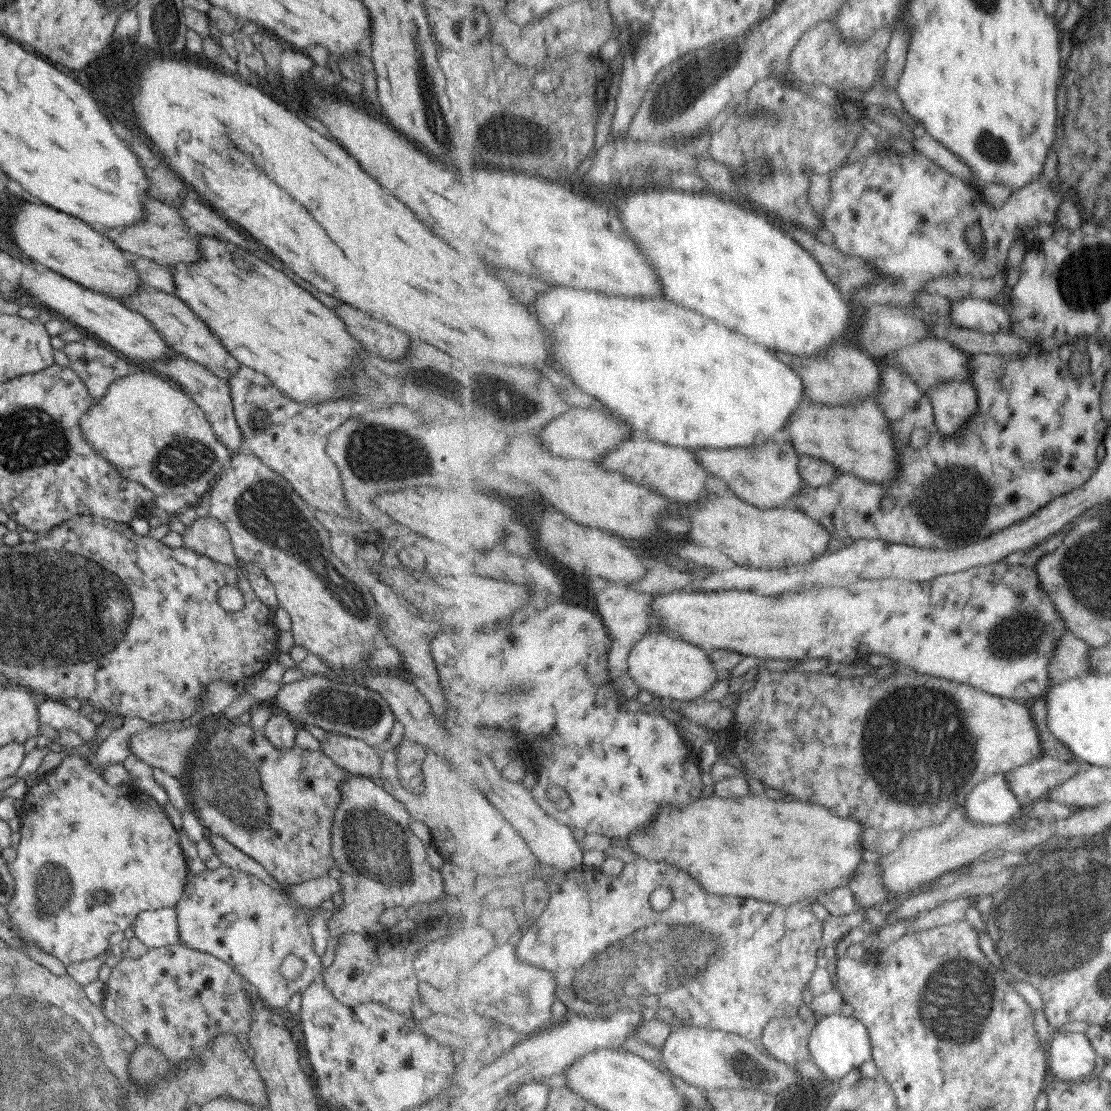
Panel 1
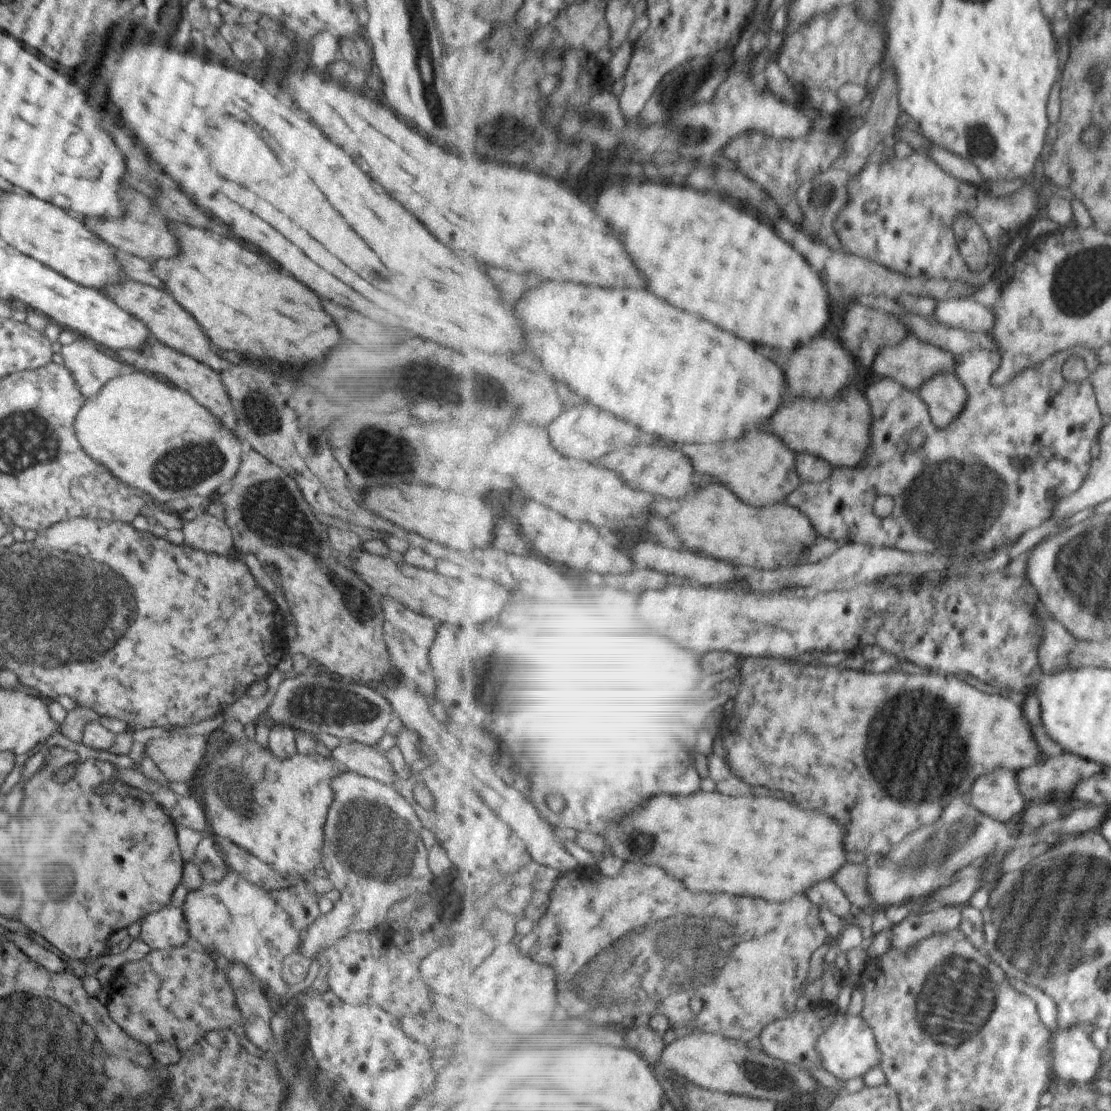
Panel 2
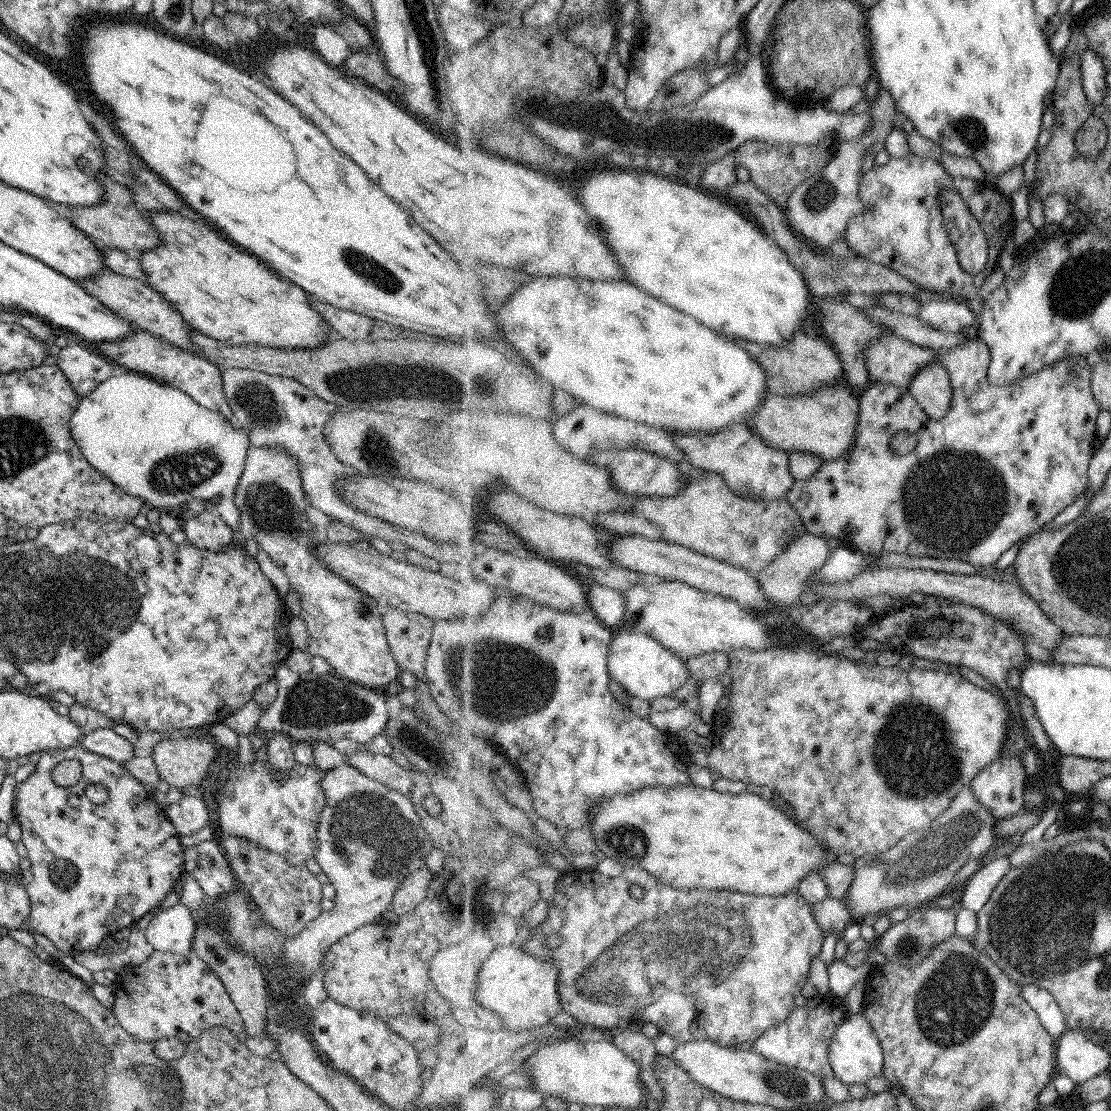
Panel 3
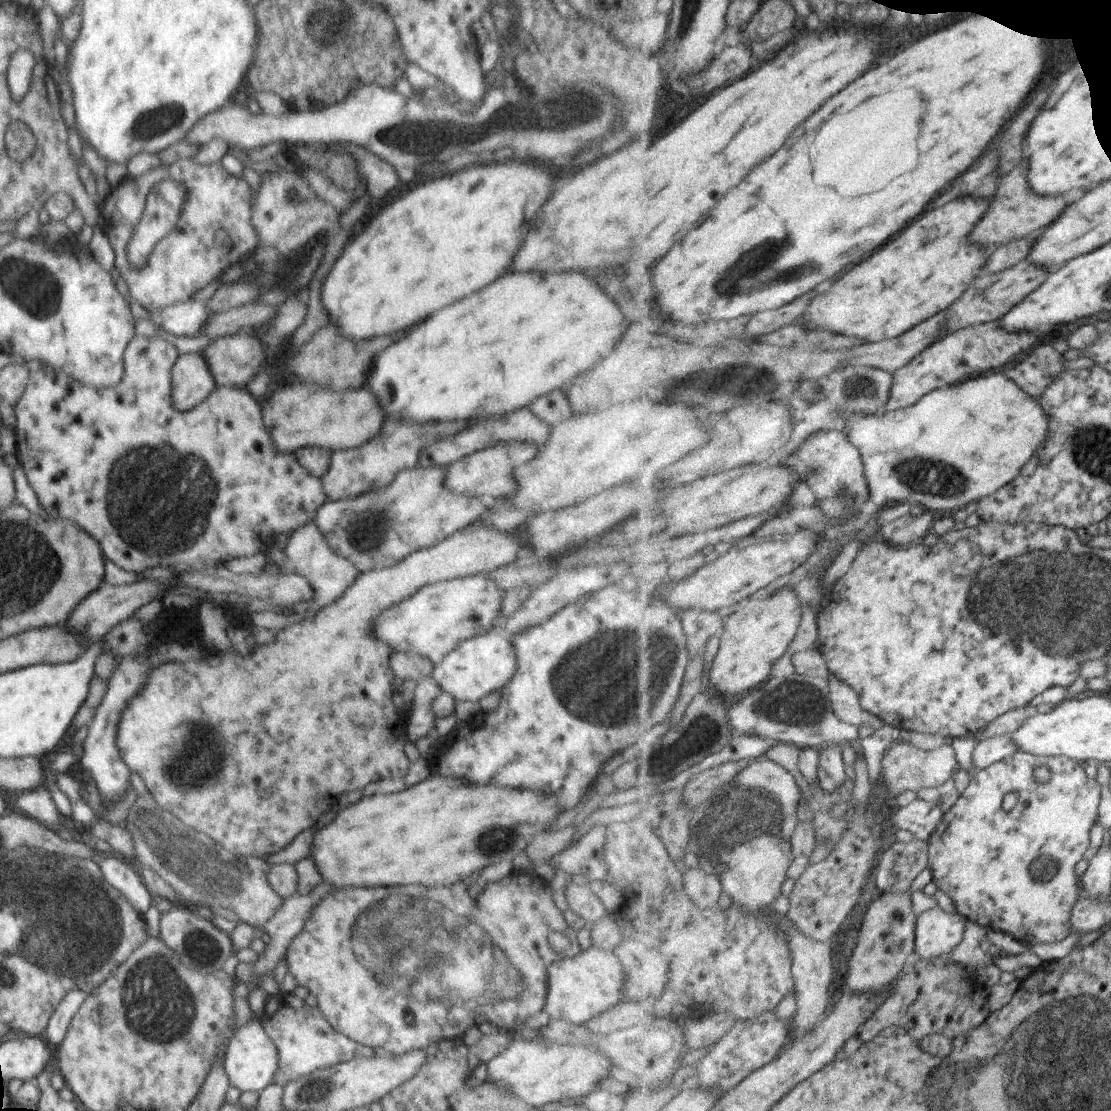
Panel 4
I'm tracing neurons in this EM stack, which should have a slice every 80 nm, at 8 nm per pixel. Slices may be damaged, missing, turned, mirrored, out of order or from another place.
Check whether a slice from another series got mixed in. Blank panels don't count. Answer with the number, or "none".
none

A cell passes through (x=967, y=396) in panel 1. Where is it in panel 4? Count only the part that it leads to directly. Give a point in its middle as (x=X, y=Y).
(x=188, y=383)

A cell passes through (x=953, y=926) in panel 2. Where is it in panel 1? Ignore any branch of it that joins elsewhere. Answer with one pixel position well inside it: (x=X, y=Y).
(x=953, y=914)

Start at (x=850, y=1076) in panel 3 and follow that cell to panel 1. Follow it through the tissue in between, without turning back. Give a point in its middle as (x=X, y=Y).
(x=842, y=1045)

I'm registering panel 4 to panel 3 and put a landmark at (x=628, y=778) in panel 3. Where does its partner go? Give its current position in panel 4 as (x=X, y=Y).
(x=482, y=778)

